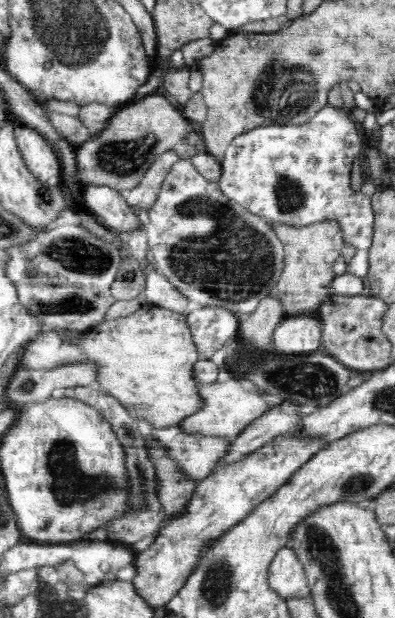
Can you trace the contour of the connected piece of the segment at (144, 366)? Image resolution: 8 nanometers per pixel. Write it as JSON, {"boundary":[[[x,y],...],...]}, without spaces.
{"boundary":[[[145,303],[127,317],[109,316],[97,327],[85,330],[77,341],[63,341],[55,328],[43,329],[37,339],[23,345],[19,370],[50,370],[91,360],[98,369],[97,387],[115,397],[126,411],[137,413],[164,432],[204,407],[201,382],[194,375],[199,352],[181,313]]]}

